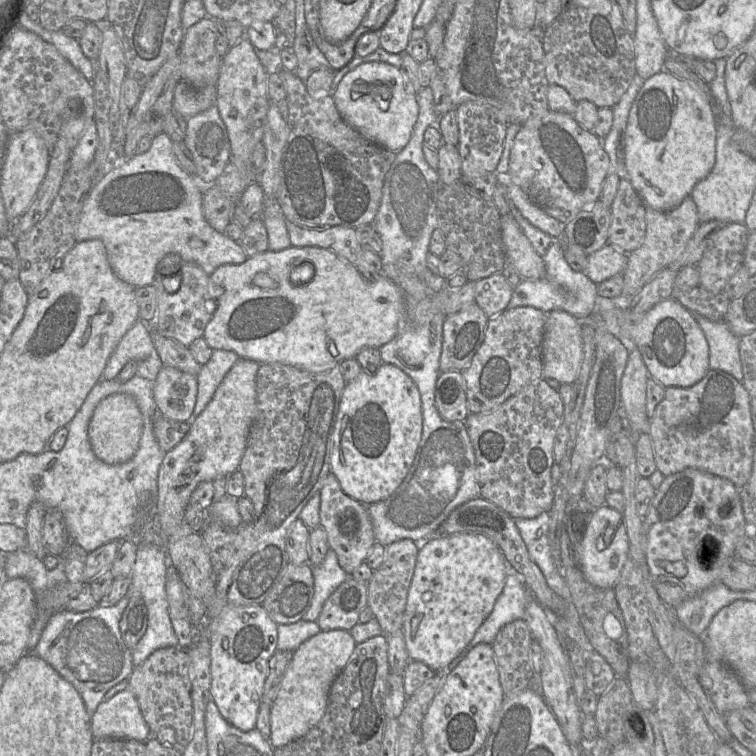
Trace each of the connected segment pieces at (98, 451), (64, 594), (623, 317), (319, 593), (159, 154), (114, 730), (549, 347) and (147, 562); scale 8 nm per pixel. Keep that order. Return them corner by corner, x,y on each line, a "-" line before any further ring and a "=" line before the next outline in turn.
114,393
102,399
91,417
88,437
96,457
106,464
122,464
137,452
143,431
143,417
133,396
=
90,581
58,583
35,594
35,618
31,626
27,651
33,651
49,619
61,611
83,612
99,605
91,594
=
598,294
594,323
601,323
622,342
632,342
641,352
649,376
665,388
690,387
699,382
711,368
708,342
695,315
672,297
652,307
640,322
633,322
628,313
632,298
608,299
=
329,548
323,562
312,566
314,595
308,611
302,617
306,621
317,621
328,597
347,579
348,575
339,565
336,553
=
162,132
154,136
148,151
112,164
91,189
76,225
75,238
77,242
100,239
113,272
134,288
152,285
158,262
169,253
178,254
183,261
199,265
208,275
221,265
243,263
248,256
239,241
216,231
204,218
203,197
200,183
179,165
173,153
173,141
167,133
=
129,688
102,701
91,716
90,723
93,739
147,741
152,736
138,701
=
562,310
547,313
542,342
543,378
573,384
583,360
582,322
=
138,543
135,564
130,576
129,597
141,597
147,608
148,625
144,636
132,650
134,667
141,665
154,651
162,648
177,647
178,639
168,612
166,595
166,571
168,558
166,552
150,543

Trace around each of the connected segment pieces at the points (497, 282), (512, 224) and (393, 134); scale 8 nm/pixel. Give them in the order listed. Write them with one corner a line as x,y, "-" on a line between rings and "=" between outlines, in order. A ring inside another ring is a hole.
501,272
474,283
475,302
488,318
493,318
507,309
514,288
=
511,213
501,215
501,234
506,264
511,265
524,279
541,279
546,275
542,257
534,250
=
373,61
362,63
348,72
332,97
346,123
366,139
390,151
398,152
408,144
418,118
416,94
398,67

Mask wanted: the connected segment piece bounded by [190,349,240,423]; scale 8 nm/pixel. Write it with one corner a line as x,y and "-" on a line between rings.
215,349
209,361
201,366
197,375
198,391
194,411
190,418
195,420
211,401
226,374
240,357
233,351

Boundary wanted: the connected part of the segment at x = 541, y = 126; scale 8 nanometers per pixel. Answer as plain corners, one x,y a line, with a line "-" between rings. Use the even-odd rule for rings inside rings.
549,111
522,124
510,152
508,181
519,186
536,206
561,224
571,221
584,207
598,200
602,184
610,172
609,156
599,142
599,137
583,129
573,115

